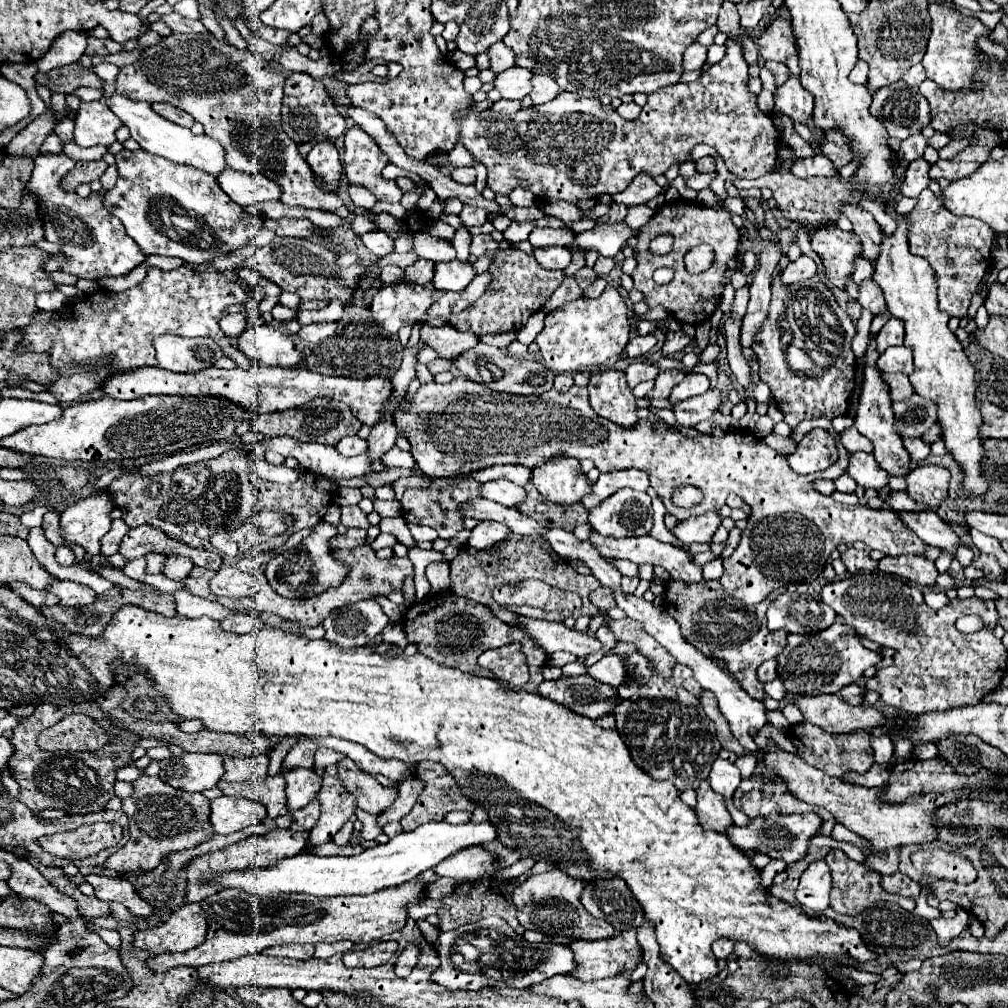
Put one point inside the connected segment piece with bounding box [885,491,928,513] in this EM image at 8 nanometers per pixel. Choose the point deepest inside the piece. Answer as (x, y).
(900, 501)

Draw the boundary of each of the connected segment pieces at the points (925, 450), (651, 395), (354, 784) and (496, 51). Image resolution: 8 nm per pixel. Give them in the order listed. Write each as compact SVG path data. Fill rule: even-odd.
M903 439L903 443L905 443L905 449L909 451L911 459L917 461L917 463L925 461L927 455L931 453L931 447L925 441L921 441L921 439Z
M673 369L673 371L659 371L659 375L655 379L655 387L645 397L649 401L653 401L653 399L667 399L671 389L679 381L683 381L683 379L685 379L685 371L677 371L677 369Z
M351 759L339 761L339 777L349 793L357 797L357 803L363 811L371 815L381 815L397 795L397 789L389 789L379 785L369 773L363 773Z
M503 41L495 43L489 49L489 57L491 57L491 71L493 73L503 73L505 69L515 67L515 53L509 47L505 47Z

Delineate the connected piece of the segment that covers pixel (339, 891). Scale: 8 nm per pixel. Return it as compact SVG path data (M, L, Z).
M435 821L419 825L411 833L401 833L393 837L385 845L377 845L373 849L365 849L359 855L353 857L319 857L311 853L299 853L295 857L279 861L275 867L255 871L231 871L217 875L211 881L221 883L223 887L243 889L253 895L291 895L291 893L305 893L315 897L335 897L335 895L365 895L375 893L387 887L397 887L401 883L407 883L415 879L419 873L435 867L449 855L455 855L457 851L463 851L467 847L485 845L497 839L497 831L491 825L491 821L481 823L461 823L451 825L447 821Z

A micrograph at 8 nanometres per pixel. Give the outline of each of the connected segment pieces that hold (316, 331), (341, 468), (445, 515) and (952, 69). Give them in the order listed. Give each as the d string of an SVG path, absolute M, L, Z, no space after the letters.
M313 323L313 325L301 327L301 331L299 331L297 337L303 339L303 341L319 343L319 341L331 337L335 333L335 329L337 329L337 323Z
M273 437L251 445L251 449L273 451L283 457L295 457L305 471L311 471L329 479L351 479L363 477L371 471L367 453L355 457L343 457L335 447L319 443L301 443L293 437Z
M459 475L459 481L455 485L443 487L443 489L423 489L423 487L415 487L409 489L407 493L403 493L401 497L401 517L407 523L415 523L415 525L427 525L433 527L441 539L451 539L455 537L461 529L463 529L463 515L461 515L461 505L479 499L481 497L481 483L471 479L469 475Z
M931 5L929 15L933 19L933 33L927 43L927 51L923 57L923 67L927 71L927 79L935 81L939 87L947 91L957 91L961 87L973 87L975 81L975 69L979 63L983 63L985 53L977 49L977 37L991 35L991 29L987 29L979 19L967 17L959 13L957 9L951 9L949 5Z

